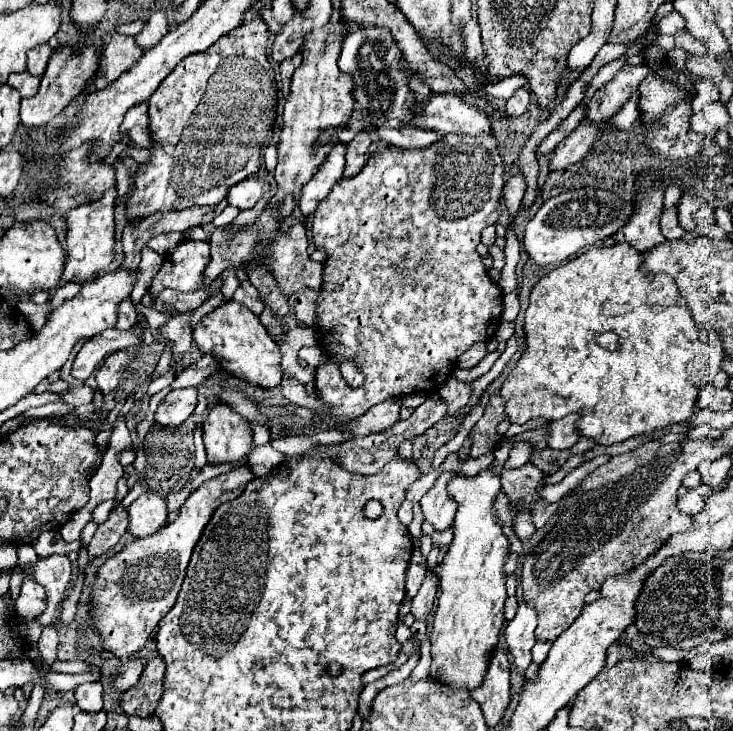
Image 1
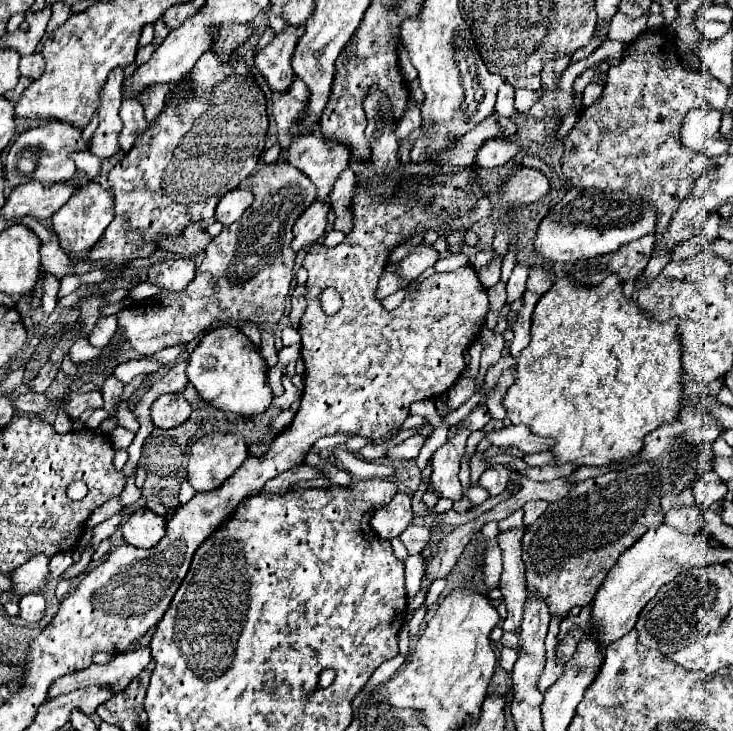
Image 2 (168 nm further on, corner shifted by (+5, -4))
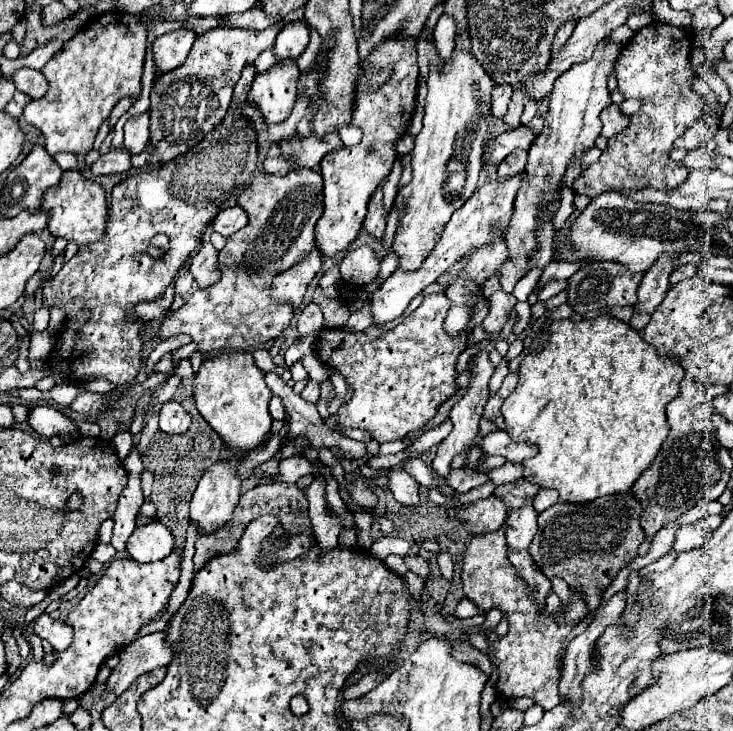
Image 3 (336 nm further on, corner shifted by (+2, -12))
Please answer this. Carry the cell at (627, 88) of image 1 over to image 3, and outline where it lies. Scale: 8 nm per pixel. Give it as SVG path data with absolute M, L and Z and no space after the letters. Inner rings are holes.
M651 22L635 32L617 60L617 84L623 98L641 100L641 108L631 116L629 126L609 138L601 158L587 166L573 182L573 190L583 196L597 196L607 190L673 190L687 178L689 170L669 158L673 142L705 114L707 102L693 92L693 68L689 64L691 34L665 22Z

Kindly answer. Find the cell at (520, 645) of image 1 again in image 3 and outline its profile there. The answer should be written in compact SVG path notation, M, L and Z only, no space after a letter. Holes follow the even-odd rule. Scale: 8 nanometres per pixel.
M531 502L519 510L511 510L507 516L507 548L517 552L527 552L531 540L537 532L537 512Z

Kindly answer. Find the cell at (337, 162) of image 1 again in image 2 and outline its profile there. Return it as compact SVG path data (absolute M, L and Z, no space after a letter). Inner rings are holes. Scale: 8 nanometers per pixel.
M320 202L308 206L306 212L296 220L294 224L294 240L292 240L292 252L300 254L308 246L316 244L326 234L326 216L330 210L330 202Z

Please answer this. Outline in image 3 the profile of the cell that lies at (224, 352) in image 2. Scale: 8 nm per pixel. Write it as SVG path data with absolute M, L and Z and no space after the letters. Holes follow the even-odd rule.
M221 352L219 356L203 360L193 386L197 410L233 454L247 454L267 438L273 422L269 414L269 400L273 394L263 380L263 370L257 368L249 352Z

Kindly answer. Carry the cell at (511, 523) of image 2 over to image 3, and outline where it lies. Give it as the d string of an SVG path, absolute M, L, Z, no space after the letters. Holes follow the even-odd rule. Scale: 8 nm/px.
M505 524L503 528L489 534L473 536L469 542L469 548L465 552L463 560L463 590L469 600L473 600L479 608L491 610L501 608L503 612L509 612L509 632L505 638L499 638L497 642L491 642L489 648L493 656L497 658L497 666L501 670L497 688L499 696L503 700L507 698L519 698L519 696L531 696L537 704L543 706L543 710L551 710L559 704L559 678L561 678L561 648L567 634L575 628L575 624L581 620L581 616L587 616L585 602L571 594L571 606L565 612L561 608L553 620L549 620L549 614L543 612L537 614L537 606L531 600L525 582L517 576L515 568L507 557L507 542L505 542Z

